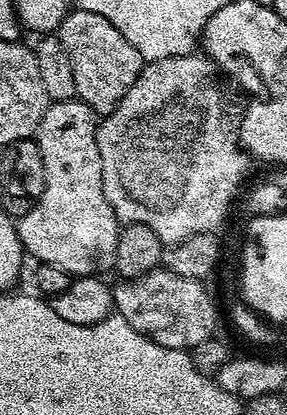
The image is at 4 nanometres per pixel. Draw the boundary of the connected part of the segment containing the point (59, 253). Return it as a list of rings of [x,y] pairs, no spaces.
[[[78,98],[74,100],[57,100],[47,105],[47,113],[43,116],[43,123],[40,124],[37,133],[37,143],[41,150],[41,158],[45,162],[45,190],[41,194],[41,198],[26,212],[24,216],[18,217],[17,223],[19,226],[19,237],[23,243],[23,251],[28,257],[31,256],[35,262],[39,264],[48,264],[49,266],[57,266],[57,270],[65,270],[73,278],[81,276],[99,276],[107,274],[103,272],[111,272],[115,266],[115,255],[117,254],[117,242],[119,241],[120,223],[117,217],[113,214],[113,206],[109,206],[109,202],[105,198],[105,190],[101,182],[101,154],[97,150],[97,113]]]

